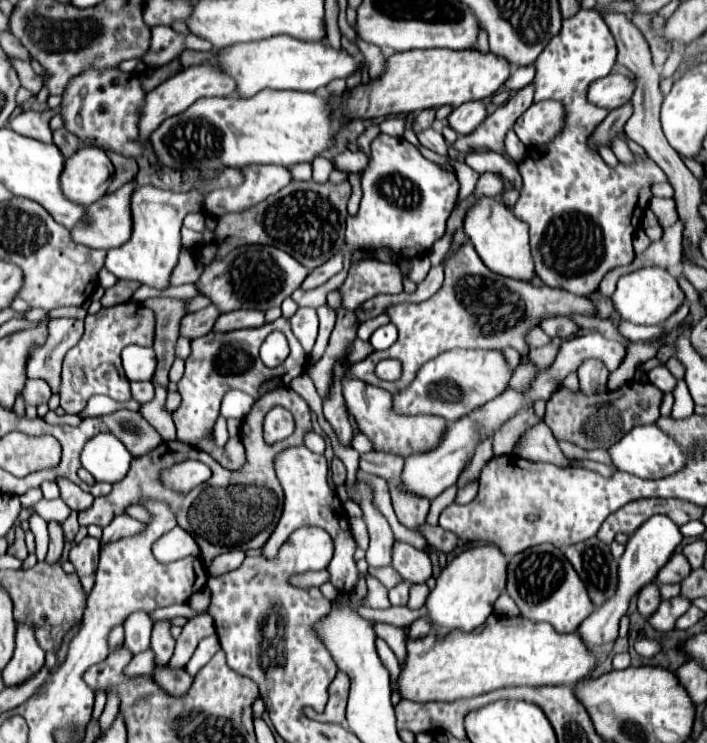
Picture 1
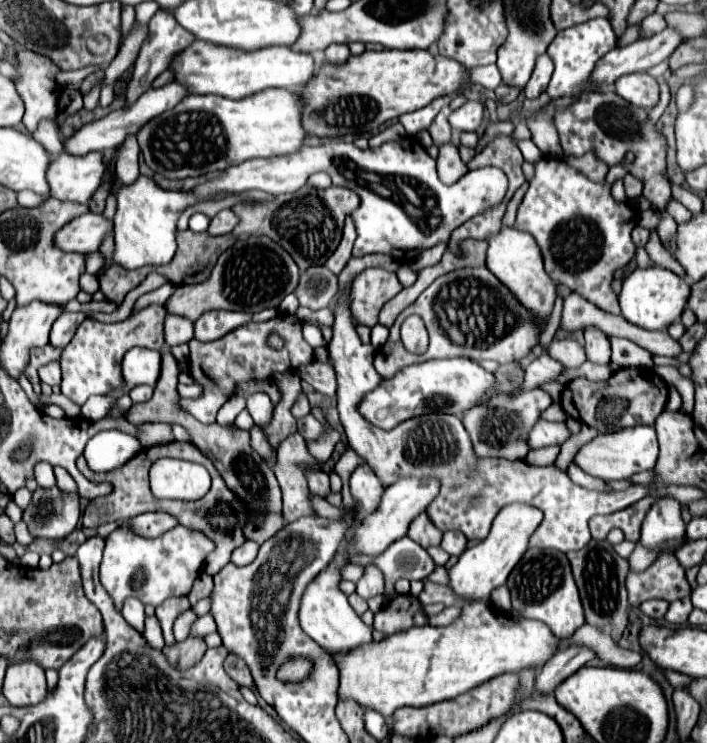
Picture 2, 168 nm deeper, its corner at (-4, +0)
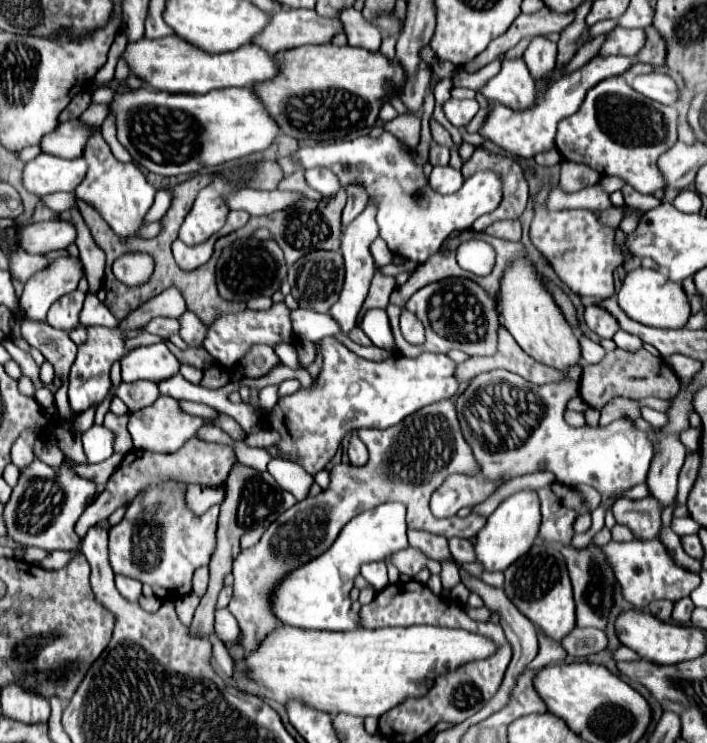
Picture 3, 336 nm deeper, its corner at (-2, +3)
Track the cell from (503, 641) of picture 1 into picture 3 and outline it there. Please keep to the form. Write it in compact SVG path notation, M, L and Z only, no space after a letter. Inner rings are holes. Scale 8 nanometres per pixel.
M282 626L276 634L270 634L256 654L248 654L244 662L236 666L234 678L236 686L254 694L278 700L284 704L288 698L300 698L310 706L316 706L328 714L356 714L356 716L376 716L380 718L394 706L402 704L408 698L422 698L426 696L436 678L448 672L458 670L460 666L486 660L498 650L498 644L492 638L482 634L472 634L466 630L452 630L440 626L406 626L406 628L378 628L366 630L356 628L352 632L320 632L320 630L302 630Z

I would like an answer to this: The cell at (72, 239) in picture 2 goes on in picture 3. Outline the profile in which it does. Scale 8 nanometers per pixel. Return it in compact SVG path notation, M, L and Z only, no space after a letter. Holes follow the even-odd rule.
M64 220L34 222L20 228L20 244L30 254L46 254L52 250L64 250L76 242L76 226Z

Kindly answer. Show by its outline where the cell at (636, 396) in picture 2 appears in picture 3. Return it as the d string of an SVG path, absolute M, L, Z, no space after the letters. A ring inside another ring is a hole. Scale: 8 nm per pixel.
M644 348L630 354L626 350L612 350L604 356L598 364L584 364L584 372L580 378L580 398L596 410L602 410L612 398L630 398L630 400L642 400L648 396L672 400L680 390L678 376L672 372L670 366L664 364L662 358L652 356Z

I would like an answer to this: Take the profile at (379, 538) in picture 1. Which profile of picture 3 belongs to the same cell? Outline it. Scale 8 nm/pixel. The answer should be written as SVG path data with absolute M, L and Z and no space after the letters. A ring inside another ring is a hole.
M352 436L352 440L350 440L348 458L350 458L352 466L366 466L366 462L368 462L368 450L356 436Z

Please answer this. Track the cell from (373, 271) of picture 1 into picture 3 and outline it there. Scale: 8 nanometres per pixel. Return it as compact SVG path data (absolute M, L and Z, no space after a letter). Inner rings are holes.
M380 270L374 274L372 278L372 284L370 284L370 290L368 290L368 296L362 304L362 310L360 310L360 316L362 318L368 310L374 310L374 308L386 308L388 306L388 298L392 294L392 290L396 288L396 278L394 276L386 276L382 274Z

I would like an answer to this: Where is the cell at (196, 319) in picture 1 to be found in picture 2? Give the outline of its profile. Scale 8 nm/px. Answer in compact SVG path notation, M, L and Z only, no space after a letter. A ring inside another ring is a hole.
M168 315L164 321L164 339L168 347L188 343L194 337L194 327L192 321L178 317L178 315Z

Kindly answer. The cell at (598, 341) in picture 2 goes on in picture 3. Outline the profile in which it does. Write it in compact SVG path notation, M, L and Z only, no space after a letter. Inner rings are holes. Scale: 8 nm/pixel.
M586 306L586 310L584 310L584 322L600 338L612 338L614 332L618 330L616 320L606 310L600 310L598 306Z

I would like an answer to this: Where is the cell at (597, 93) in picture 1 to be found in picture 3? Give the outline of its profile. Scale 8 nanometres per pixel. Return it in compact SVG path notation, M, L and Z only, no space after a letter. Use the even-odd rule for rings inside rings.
M650 72L650 74L638 74L630 80L630 86L644 94L646 98L660 102L660 104L676 104L678 100L678 88L676 82L666 72Z

